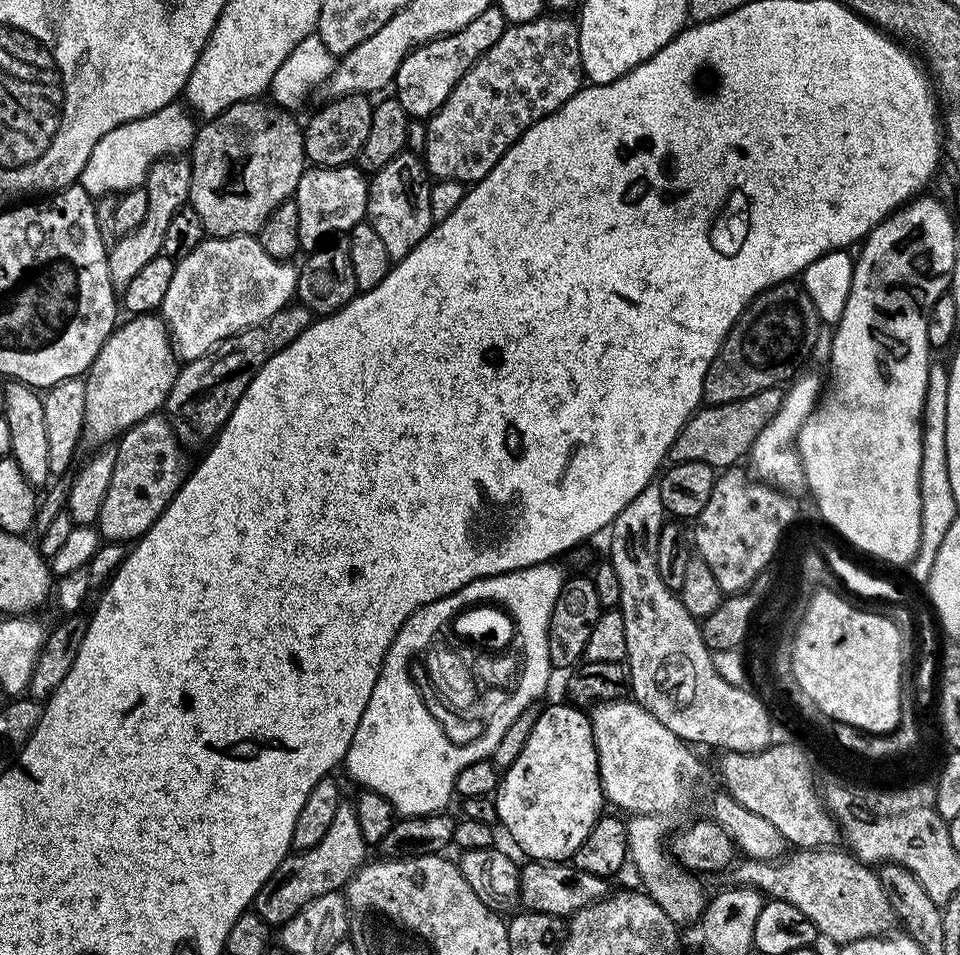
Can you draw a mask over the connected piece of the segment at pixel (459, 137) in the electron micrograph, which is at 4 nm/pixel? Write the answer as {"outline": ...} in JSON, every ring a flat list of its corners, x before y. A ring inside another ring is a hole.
{"outline":[[545,14,538,17,534,22,513,24,505,27,502,38,498,38,498,42,494,42,494,46,490,46,490,50,482,52,480,57,470,66,470,70,466,70,466,74,462,74,462,78,456,83,454,90,450,90,450,96,446,98,444,105,432,116,427,117,425,123,425,150,422,159,424,161,424,167,428,169,428,175,433,181,453,180,465,186,477,184,482,178,486,178,486,174,490,174,490,170,494,170,496,163,504,157,508,147,521,134,526,130,530,130,530,126,534,126,542,118,554,114,554,110,558,110,567,100,574,98,576,92,580,91,586,80,584,71,582,70,582,54,578,46,578,34,580,30,575,19,567,20,564,16,567,15]]}

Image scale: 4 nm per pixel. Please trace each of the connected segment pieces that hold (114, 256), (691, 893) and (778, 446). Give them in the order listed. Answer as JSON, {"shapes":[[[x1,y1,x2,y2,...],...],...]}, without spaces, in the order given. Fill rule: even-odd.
{"shapes":[[[165,158,155,160,150,166,148,177,143,182,143,188,147,195,146,218,142,226,130,234,119,237,116,245,108,250,108,269,110,270,110,282,113,288,123,290,147,266,155,256,162,253,162,241,166,238,166,230,170,227,170,221,178,210,189,203,190,178,192,177,192,165,184,158]],[[632,816,627,821,628,832,628,853,632,866,635,866,640,880,644,886,643,891,651,897,652,900,658,902,658,906,669,914,672,921,677,924,696,921,703,915,704,905,706,903,706,895,701,886,695,881,695,877,688,874,680,874,684,876,671,876,670,866,671,859,660,846,663,838,665,841,668,829,666,830,667,821,659,816]],[[797,375,787,385,784,392,784,401,778,410,778,414,774,414,774,418,770,418,766,430,762,430,762,434,758,434,750,453,750,461,752,460,751,475,755,479,771,484,772,487,779,488,781,492,789,494,805,491,804,471,802,470,800,455,796,449,796,439,806,422,806,418,810,418,810,414,816,409,816,401,822,395,821,377,819,380,816,376,804,375]]]}

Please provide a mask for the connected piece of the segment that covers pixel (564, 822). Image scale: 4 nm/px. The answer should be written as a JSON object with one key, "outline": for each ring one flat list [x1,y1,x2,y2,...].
{"outline":[[571,702,564,704,552,704,545,712,541,711,534,722,534,730,530,730,530,738,526,738,526,746,522,746,522,754,514,761,514,766,503,769,500,783,494,793,494,801,497,808,497,818,499,827,504,827,508,831,508,836,528,855,529,861,533,860,562,860,571,861,572,855,582,846,582,841,586,839,586,834,600,819,606,808,604,791,600,785,600,771,598,770,598,754,594,746,594,734,592,733,592,722,589,713,583,707,577,706]]}

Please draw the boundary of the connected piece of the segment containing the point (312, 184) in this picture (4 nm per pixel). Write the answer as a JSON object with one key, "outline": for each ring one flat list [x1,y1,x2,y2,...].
{"outline":[[355,163,337,168,305,167,294,197,298,206,296,233,301,249,315,249,321,242,337,234,347,234,356,224,365,223,368,214,368,182,369,177]]}

